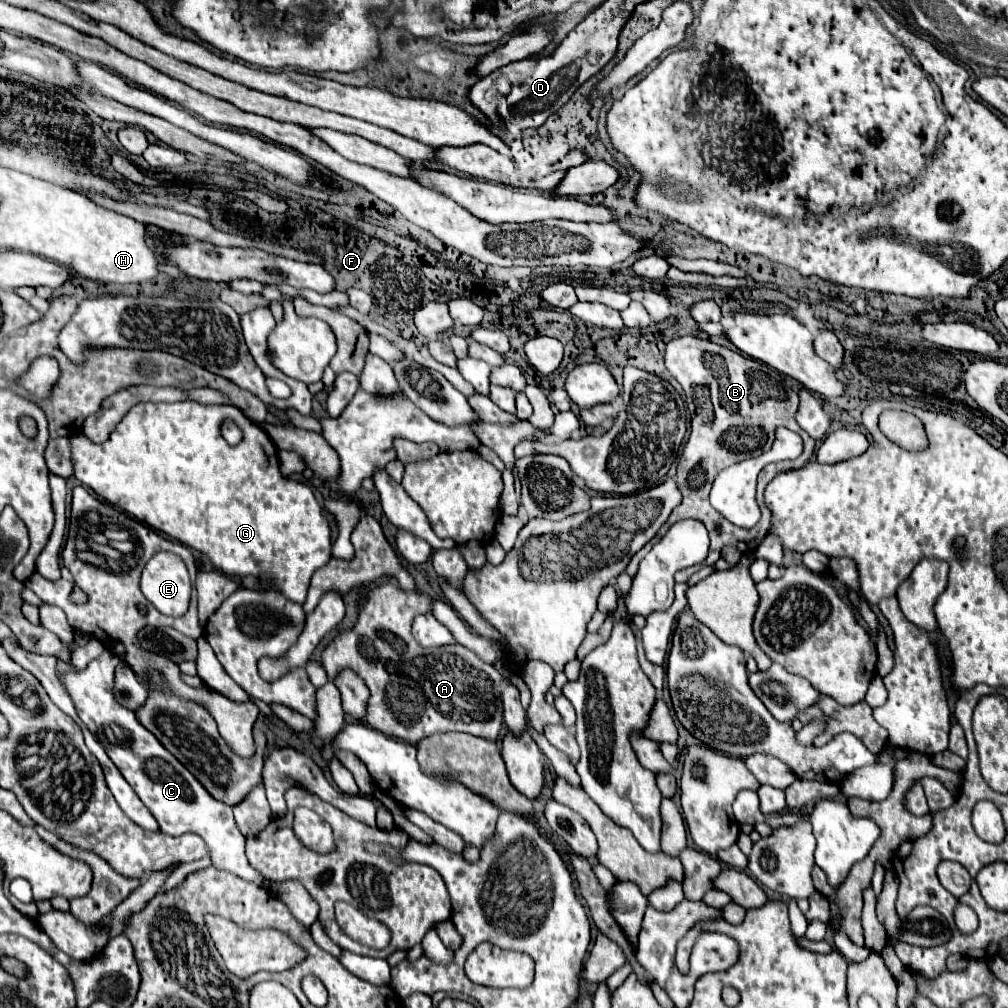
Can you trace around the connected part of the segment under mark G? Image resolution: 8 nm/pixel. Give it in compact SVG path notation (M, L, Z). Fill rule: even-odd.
M184 399L184 401L178 401L178 403L136 403L122 417L122 421L116 425L116 429L112 431L112 437L106 443L96 445L96 443L90 443L82 433L72 435L72 463L74 463L76 479L84 487L92 489L98 497L102 497L104 501L108 501L110 505L114 505L114 507L118 507L118 509L134 515L138 521L150 525L152 529L170 535L172 539L180 541L182 545L188 545L188 547L192 547L196 551L208 555L210 561L214 563L214 567L220 569L226 575L256 575L256 577L270 579L286 595L286 599L290 599L294 603L300 603L302 605L306 601L306 589L308 589L308 583L310 583L312 573L316 569L320 569L322 565L326 565L328 559L330 559L330 555L332 555L330 553L330 549L332 549L332 543L330 543L330 527L326 523L326 517L324 517L322 507L318 505L314 493L304 483L298 483L298 481L292 481L292 479L284 479L280 475L276 447L268 441L268 435L264 433L264 429L258 427L256 423L252 423L240 409L236 409L232 405L202 405L202 403L192 401L192 399ZM226 417L232 417L242 427L242 431L244 431L244 439L236 447L230 447L224 441L224 437L220 435L220 431L218 431L220 423Z

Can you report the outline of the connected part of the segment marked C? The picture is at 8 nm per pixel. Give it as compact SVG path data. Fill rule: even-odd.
M104 651L98 659L94 659L86 671L66 671L60 675L64 687L72 695L76 703L76 711L86 727L94 733L98 743L104 747L112 763L118 767L128 785L138 793L142 803L150 809L154 819L160 825L160 831L170 835L196 833L200 835L212 853L212 863L218 869L230 871L244 881L252 881L264 889L270 889L268 879L264 879L246 859L244 853L244 837L238 831L232 809L224 803L218 803L200 781L170 753L162 747L162 743L138 723L138 717L132 711L126 711L114 701L112 685L114 685L114 669L120 663L116 655ZM194 817L194 829L190 827L190 819Z

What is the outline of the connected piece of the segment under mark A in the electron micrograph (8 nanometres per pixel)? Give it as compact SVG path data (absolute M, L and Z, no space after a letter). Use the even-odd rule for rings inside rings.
M392 583L372 587L354 627L334 637L322 653L328 679L334 681L336 671L352 669L370 689L366 709L368 727L410 745L438 731L462 731L496 741L502 729L500 693L504 677L466 647L444 645L438 647L438 653L420 647L410 627L414 617L422 613L432 613L428 595L406 595ZM382 695L390 709L382 709Z

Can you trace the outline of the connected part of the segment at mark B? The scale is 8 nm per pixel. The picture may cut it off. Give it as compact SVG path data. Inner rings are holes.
M700 337L672 339L664 349L664 363L666 363L666 369L672 373L672 377L682 385L682 389L686 393L686 407L690 411L692 421L690 421L690 437L688 437L684 453L678 461L678 473L676 473L676 483L682 493L682 503L672 511L670 519L662 525L662 529L654 537L654 543L660 541L664 537L664 533L668 531L668 527L680 519L702 521L708 530L710 541L712 541L706 561L700 563L699 566L694 565L675 574L675 582L682 583L701 567L714 565L718 561L720 549L724 545L736 547L738 551L742 551L742 555L754 555L758 549L758 543L766 537L766 533L770 529L772 513L764 503L764 489L758 489L758 505L762 509L762 519L748 531L748 529L740 529L740 527L734 527L732 523L728 523L710 505L708 493L710 493L714 477L722 469L770 449L770 445L774 441L774 431L778 427L788 427L788 429L796 431L804 439L804 451L794 461L782 461L782 463L768 465L766 467L768 471L764 477L766 483L772 481L778 473L786 473L790 469L794 471L794 469L804 467L810 461L810 457L814 455L816 441L810 435L806 435L806 431L802 431L794 419L794 415L798 411L798 393L794 389L790 389L790 385L786 385L784 375L778 375L778 371L774 371L772 367L766 367L766 363L758 363L756 359L748 359L746 355L742 355L738 351L720 347L720 345L700 339ZM692 359L714 365L714 367L722 367L722 369L692 369ZM716 525L722 527L722 533L716 533L716 529L714 529Z

